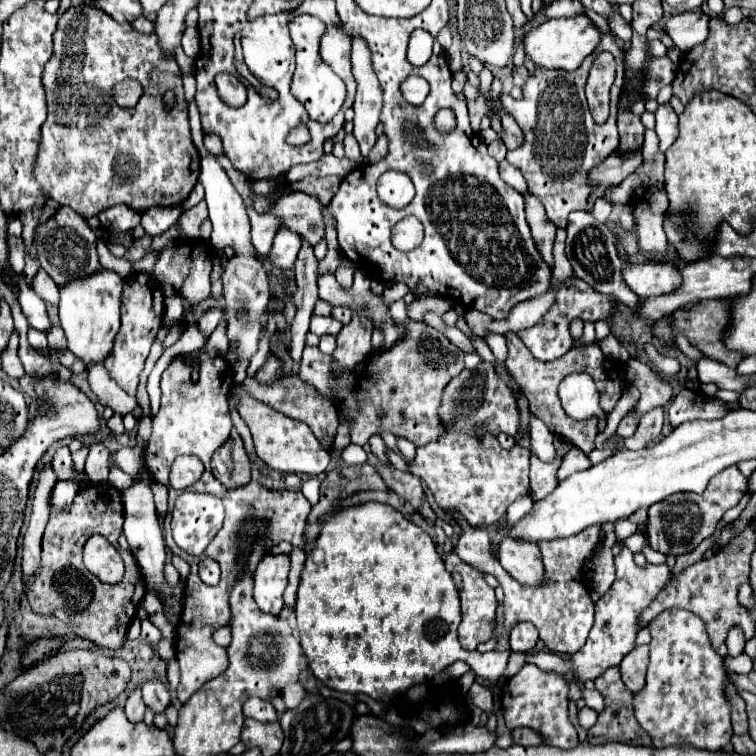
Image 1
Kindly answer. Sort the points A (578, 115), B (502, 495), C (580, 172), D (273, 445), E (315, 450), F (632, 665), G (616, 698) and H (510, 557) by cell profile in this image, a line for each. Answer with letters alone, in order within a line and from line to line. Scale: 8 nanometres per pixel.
A C
B
D E
F
G
H

